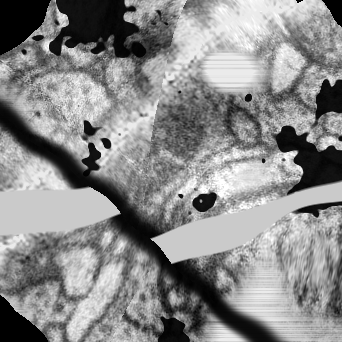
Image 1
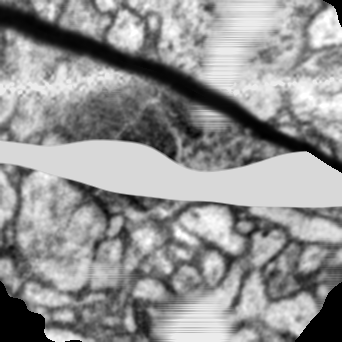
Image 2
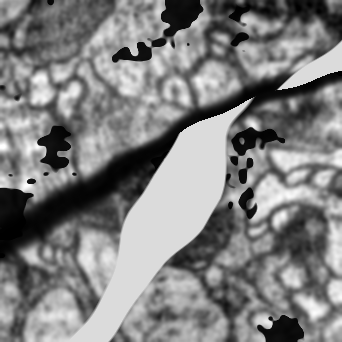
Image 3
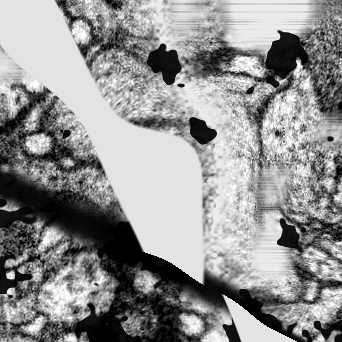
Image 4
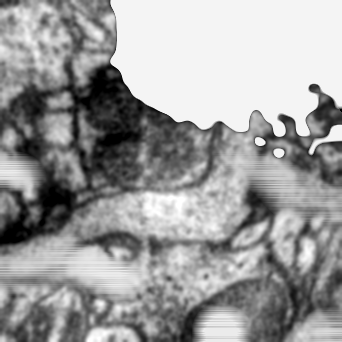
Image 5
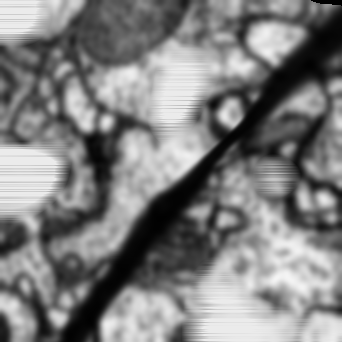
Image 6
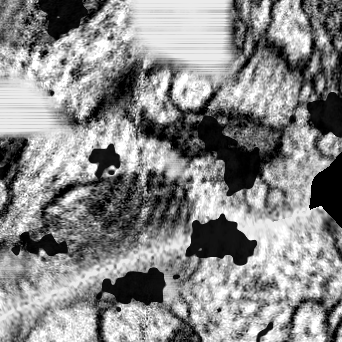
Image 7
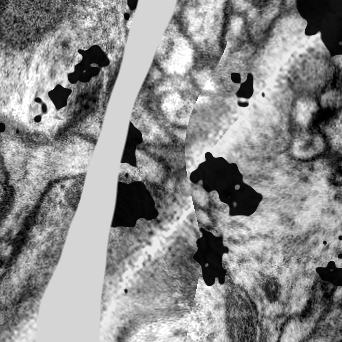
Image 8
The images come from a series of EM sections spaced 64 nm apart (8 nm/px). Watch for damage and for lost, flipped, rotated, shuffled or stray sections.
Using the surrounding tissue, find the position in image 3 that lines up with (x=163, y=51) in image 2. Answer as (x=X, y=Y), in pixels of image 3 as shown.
(x=111, y=79)

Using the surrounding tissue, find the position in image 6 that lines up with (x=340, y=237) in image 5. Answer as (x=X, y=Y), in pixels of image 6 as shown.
(x=34, y=83)

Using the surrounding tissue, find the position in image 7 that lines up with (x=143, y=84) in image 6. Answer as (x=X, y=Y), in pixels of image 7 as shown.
(x=62, y=73)

